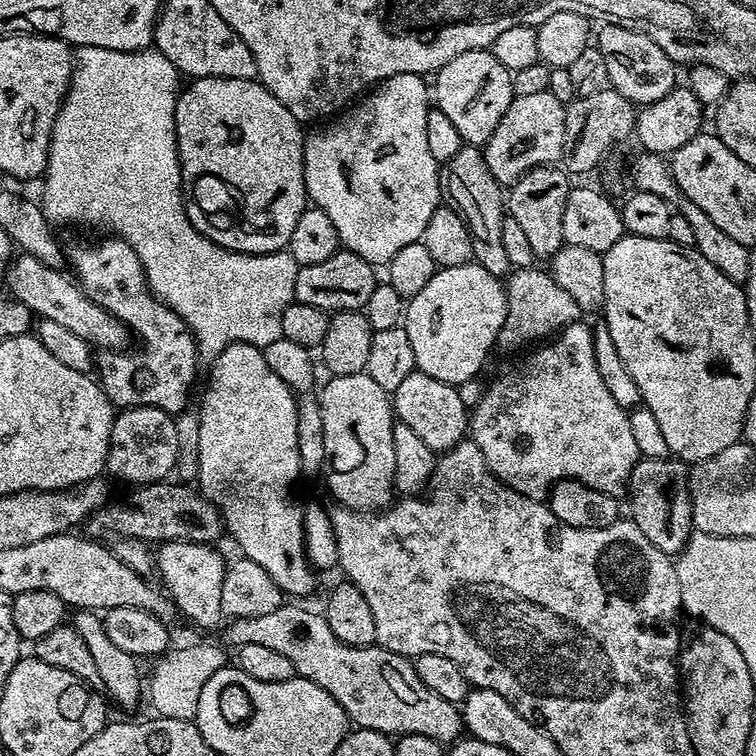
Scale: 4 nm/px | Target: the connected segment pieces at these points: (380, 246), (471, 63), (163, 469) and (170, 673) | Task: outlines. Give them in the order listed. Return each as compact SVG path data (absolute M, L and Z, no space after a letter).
M419 72L381 80L356 102L361 104L353 103L343 114L320 126L325 128L309 131L304 138L304 181L309 201L334 222L341 245L373 266L387 266L402 246L417 243L424 235L426 222L430 222L430 214L442 204L440 168L426 142L430 84L424 80Z
M479 48L458 54L458 58L450 58L450 62L446 62L434 76L435 107L454 122L468 146L488 143L490 134L494 134L494 126L502 122L502 114L506 114L512 97L512 73L494 58L491 50Z
M138 406L117 411L113 415L106 465L109 477L117 476L132 484L128 486L164 482L175 473L179 458L178 430L173 413L154 406Z
M188 644L173 647L158 659L150 680L150 702L156 716L176 718L179 721L192 720L196 717L198 697L202 686L209 681L211 674L225 667L225 652L214 644Z

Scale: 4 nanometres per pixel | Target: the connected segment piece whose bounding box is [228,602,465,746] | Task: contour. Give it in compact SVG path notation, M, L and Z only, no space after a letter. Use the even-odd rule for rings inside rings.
M285 602L268 614L258 614L258 618L232 620L228 628L229 642L232 646L267 646L290 658L296 675L322 686L342 706L356 728L386 732L393 738L426 734L426 738L434 738L445 746L461 739L465 731L461 709L424 685L409 657L379 646L359 648L344 644L319 611L311 612L300 604L303 603Z

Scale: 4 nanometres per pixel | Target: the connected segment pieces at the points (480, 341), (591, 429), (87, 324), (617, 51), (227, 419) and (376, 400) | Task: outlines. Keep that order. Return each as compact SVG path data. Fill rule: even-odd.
M473 262L453 268L440 268L432 275L430 282L426 282L426 286L422 286L422 290L411 296L406 304L402 327L410 338L410 350L414 350L416 368L430 374L430 378L438 378L438 382L457 386L477 379L492 348L494 352L501 339L500 331L507 313L504 284L491 276L482 265Z
M584 322L568 324L565 328L560 329L555 337L539 346L533 347L525 360L517 362L513 368L508 368L492 385L483 389L479 402L470 412L470 438L482 450L482 458L486 458L486 466L503 482L510 485L518 494L540 498L551 489L553 484L560 480L580 480L586 486L594 486L594 490L602 490L606 494L617 498L625 495L629 487L632 471L638 459L638 453L634 446L634 433L630 431L630 422L628 421L628 412L618 402L614 402L610 390L606 390L606 382L598 375L598 362L594 362L594 338L592 337L593 329L587 328Z
M17 255L8 265L8 274L6 283L11 295L22 302L32 312L36 318L50 318L53 322L58 322L61 326L66 326L73 334L78 334L87 344L91 344L96 350L120 350L125 347L124 344L130 340L130 330L110 310L98 306L91 298L84 295L79 283L71 275L63 276L65 273L58 268L46 266L44 262L38 262L38 258L33 256Z
M604 22L600 33L595 33L594 40L600 49L602 58L606 58L606 74L611 88L618 94L622 94L637 106L643 106L650 102L658 102L658 98L666 98L670 90L677 87L676 71L678 65L640 29L626 24Z
M238 342L237 344L226 346L226 350L222 350L222 354L218 354L216 359L211 361L209 368L212 369L208 372L208 385L205 386L204 397L201 398L200 405L198 405L200 414L200 429L198 430L199 491L203 492L205 498L220 511L220 519L224 522L224 531L229 537L232 535L232 540L241 548L239 551L242 555L254 562L258 562L258 566L262 566L262 570L266 570L266 574L270 574L270 578L274 578L274 582L278 582L281 592L292 598L304 598L300 596L308 596L315 590L317 573L312 565L309 564L308 555L304 553L304 513L301 505L299 503L296 505L292 501L292 487L295 486L296 479L300 480L302 476L298 454L297 397L286 382L278 374L270 370L270 365L264 357L263 348L256 348L253 344Z
M367 371L358 374L346 374L345 376L332 376L324 384L324 389L319 389L318 399L320 401L322 412L323 433L325 435L325 454L327 456L326 475L328 474L328 492L336 499L337 505L345 508L353 508L356 512L365 514L375 513L377 510L383 510L393 503L394 489L394 413L392 410L392 401L389 393L382 390L382 386L378 386L378 382L374 382L374 378L370 378Z

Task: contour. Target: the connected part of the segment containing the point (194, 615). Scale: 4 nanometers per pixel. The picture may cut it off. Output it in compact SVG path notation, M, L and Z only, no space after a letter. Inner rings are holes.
M166 540L156 552L156 568L164 579L163 587L179 613L189 616L200 628L212 628L222 620L222 582L225 557L215 552L208 542L194 540ZM168 587L168 588L167 588Z

